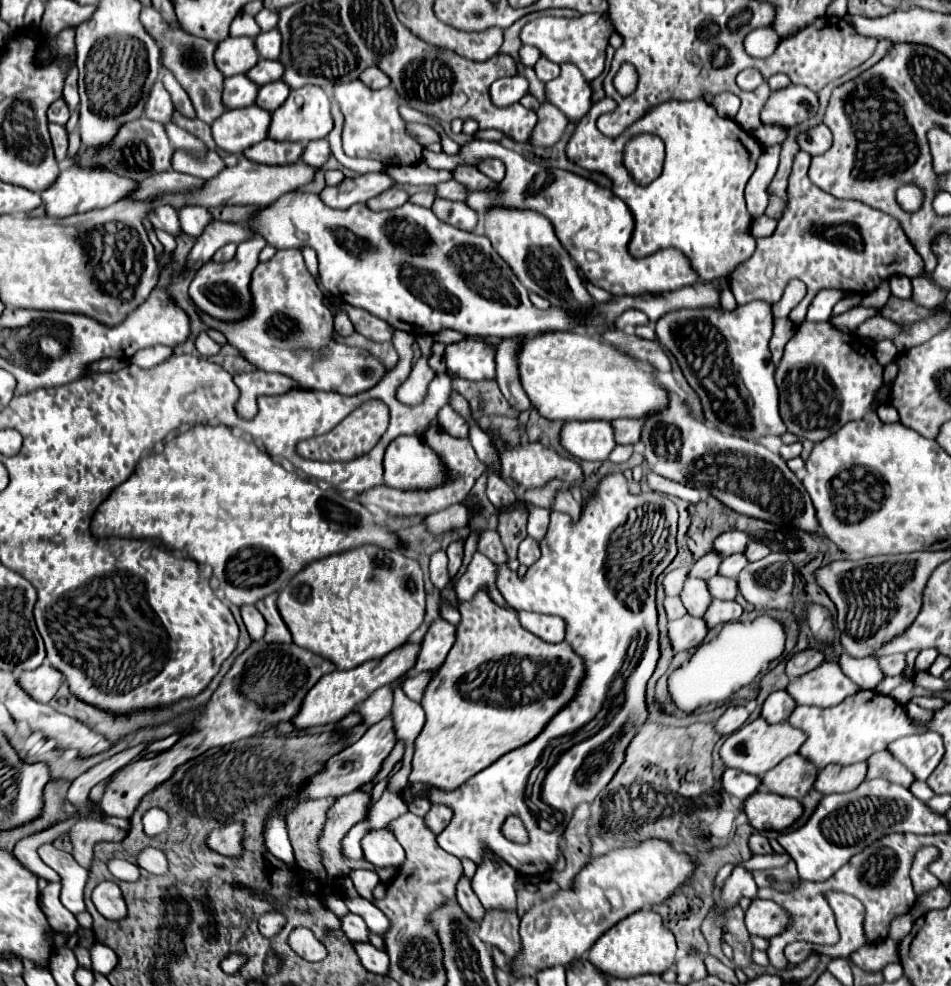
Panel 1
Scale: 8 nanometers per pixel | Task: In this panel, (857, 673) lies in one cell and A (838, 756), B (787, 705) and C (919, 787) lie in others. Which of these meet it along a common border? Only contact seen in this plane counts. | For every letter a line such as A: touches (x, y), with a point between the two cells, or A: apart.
A: touches (867, 688)
B: apart
C: apart

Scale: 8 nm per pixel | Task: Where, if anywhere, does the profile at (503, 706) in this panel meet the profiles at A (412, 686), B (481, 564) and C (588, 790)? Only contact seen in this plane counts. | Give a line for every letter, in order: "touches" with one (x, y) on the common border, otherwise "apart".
A: touches (425, 687)
B: touches (489, 595)
C: touches (534, 737)

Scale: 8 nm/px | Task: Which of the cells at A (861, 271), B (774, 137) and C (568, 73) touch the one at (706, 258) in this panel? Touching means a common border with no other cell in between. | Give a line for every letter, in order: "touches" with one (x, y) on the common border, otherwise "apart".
A: touches (746, 259)
B: touches (758, 142)
C: touches (585, 114)

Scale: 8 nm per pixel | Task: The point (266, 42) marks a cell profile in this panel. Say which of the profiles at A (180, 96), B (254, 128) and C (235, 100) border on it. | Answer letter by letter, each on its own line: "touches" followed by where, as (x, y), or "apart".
A: apart
B: apart
C: apart

